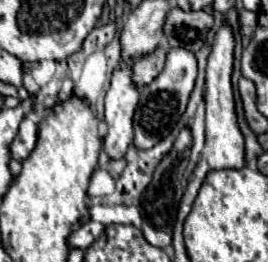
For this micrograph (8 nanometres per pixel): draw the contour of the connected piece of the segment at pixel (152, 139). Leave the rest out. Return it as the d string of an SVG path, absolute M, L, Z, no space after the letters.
M171 48L161 74L151 84L141 88L139 106L137 106L135 118L133 118L133 128L135 128L135 142L133 144L135 146L149 148L171 132L171 128L177 124L177 118L183 116L183 110L189 102L189 94L194 88L196 78L196 57L191 56L191 52L185 48Z

